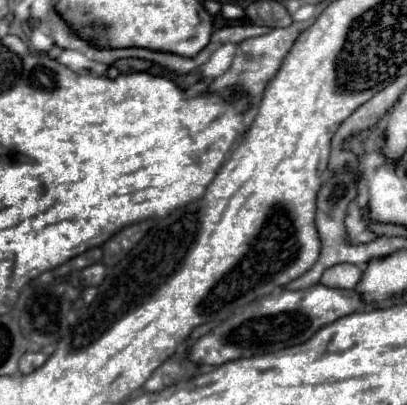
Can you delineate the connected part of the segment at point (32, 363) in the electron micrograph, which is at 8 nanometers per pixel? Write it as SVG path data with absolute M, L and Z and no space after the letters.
M24 353L20 359L20 373L30 373L38 367L42 367L42 363L48 359L48 355L44 353Z

